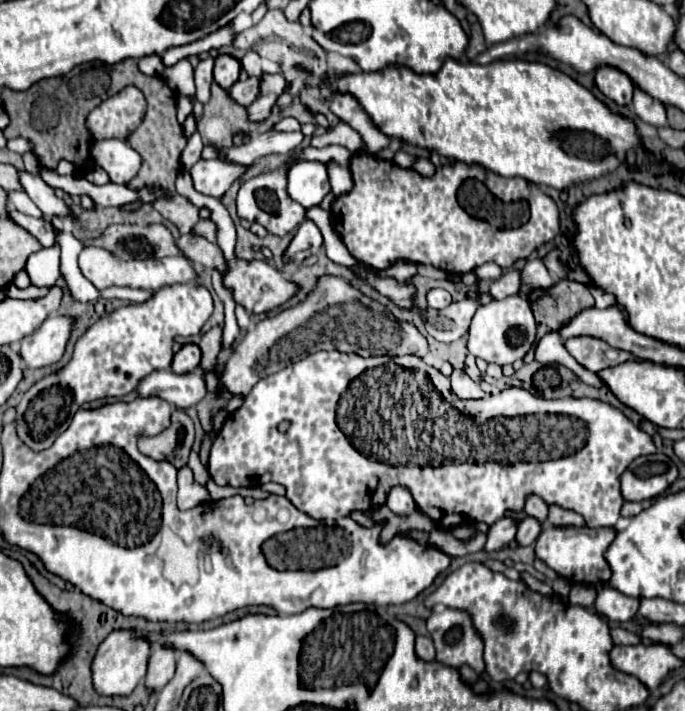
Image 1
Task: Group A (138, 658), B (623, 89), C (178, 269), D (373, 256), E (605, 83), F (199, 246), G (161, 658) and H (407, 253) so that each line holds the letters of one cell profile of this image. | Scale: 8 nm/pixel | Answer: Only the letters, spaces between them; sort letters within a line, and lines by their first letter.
A
B E
C
D H
F
G

